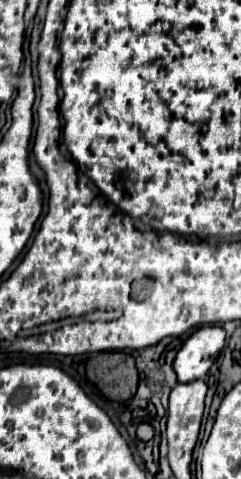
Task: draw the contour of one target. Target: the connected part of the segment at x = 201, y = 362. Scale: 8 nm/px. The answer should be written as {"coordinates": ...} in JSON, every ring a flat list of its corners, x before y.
{"coordinates":[[221,327,197,329,179,349,173,369,179,383,189,383,207,375,217,355,225,345,225,331]]}

